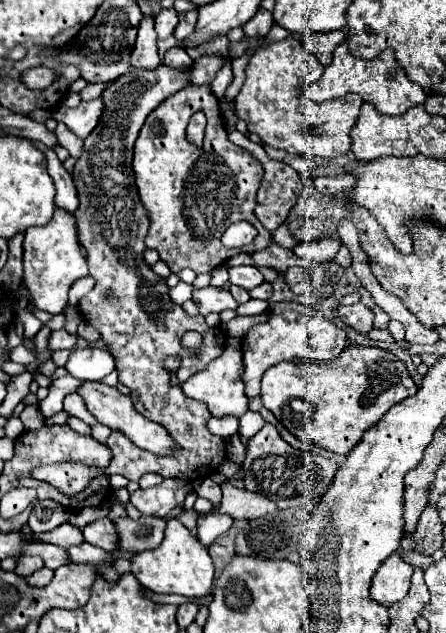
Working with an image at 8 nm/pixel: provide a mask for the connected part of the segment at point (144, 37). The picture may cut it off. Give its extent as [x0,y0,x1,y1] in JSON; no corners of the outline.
[130,17,160,69]

